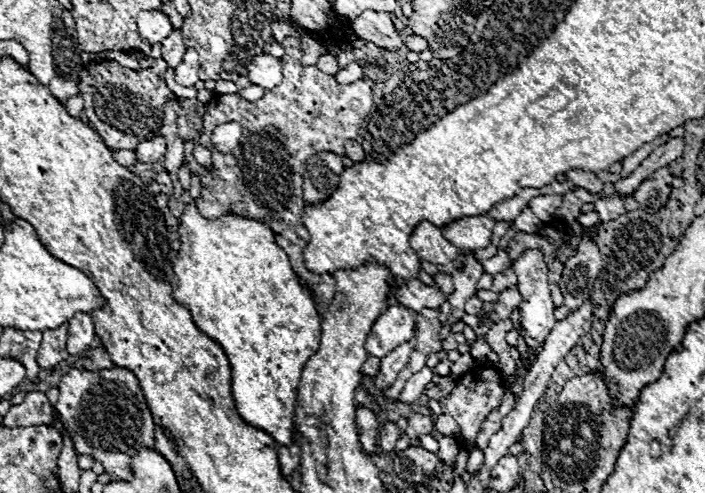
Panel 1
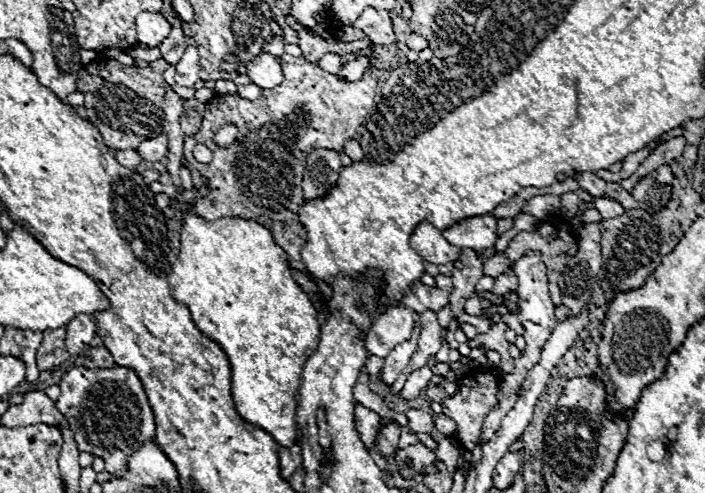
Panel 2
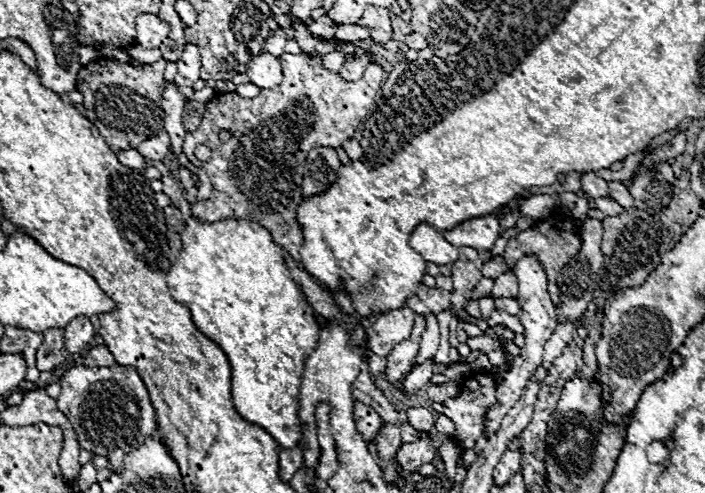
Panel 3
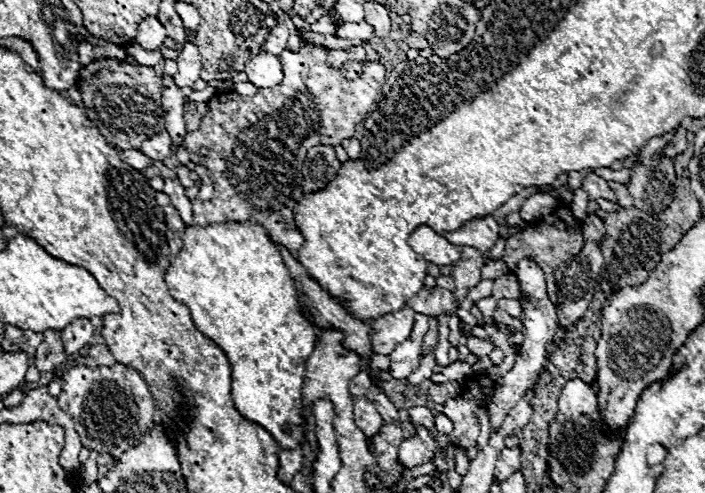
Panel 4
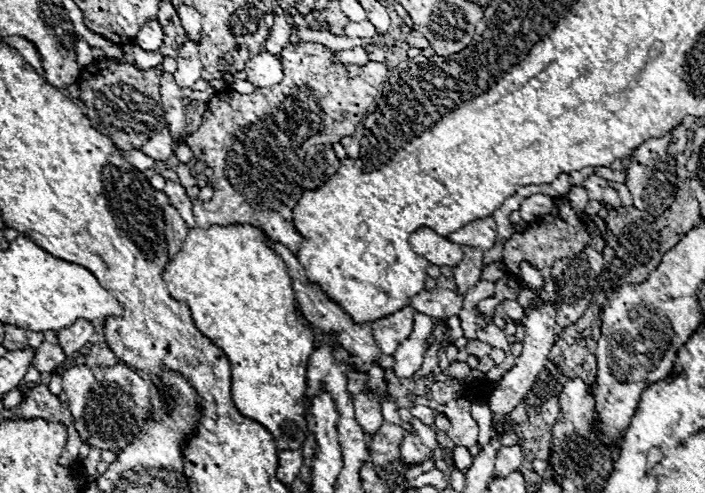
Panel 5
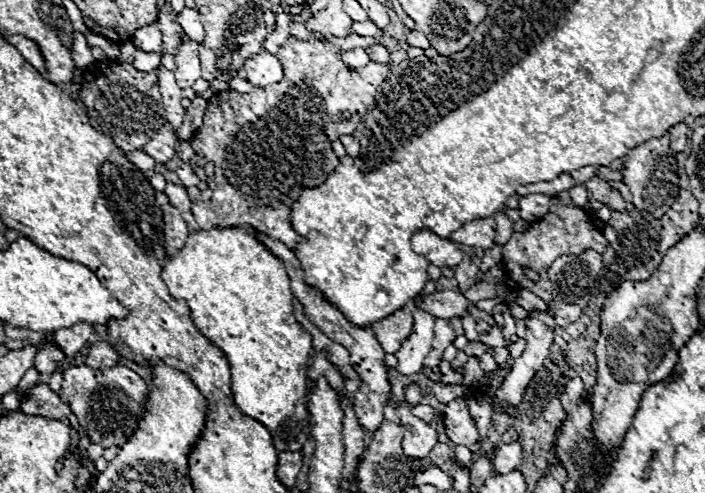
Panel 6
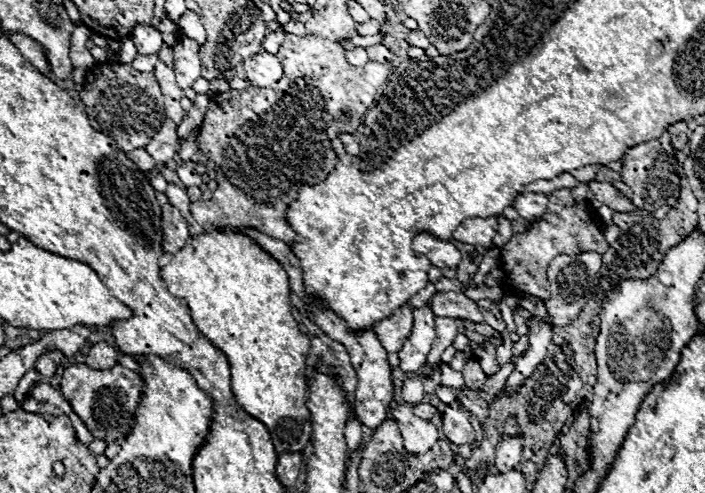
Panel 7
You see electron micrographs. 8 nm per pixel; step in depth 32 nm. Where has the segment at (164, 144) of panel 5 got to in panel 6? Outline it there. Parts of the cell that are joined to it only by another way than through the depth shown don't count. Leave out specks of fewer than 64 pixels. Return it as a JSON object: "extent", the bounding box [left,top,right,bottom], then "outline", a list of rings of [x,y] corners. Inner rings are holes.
{"extent":[142,122,180,162],"outline":[[[166,122],[166,124],[158,130],[158,134],[156,134],[146,146],[142,146],[142,150],[144,150],[148,156],[152,156],[156,162],[168,162],[168,160],[172,160],[172,156],[176,154],[178,144],[180,144],[180,140],[176,138],[176,132],[174,132],[172,124]]]}

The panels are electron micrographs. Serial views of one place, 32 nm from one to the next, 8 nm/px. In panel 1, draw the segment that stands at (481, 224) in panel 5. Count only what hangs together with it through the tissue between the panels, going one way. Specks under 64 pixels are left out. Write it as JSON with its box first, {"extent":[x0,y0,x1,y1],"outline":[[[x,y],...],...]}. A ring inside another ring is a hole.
{"extent":[442,216,496,250],"outline":[[[466,216],[442,228],[444,238],[460,250],[480,250],[490,246],[496,222],[490,216]]]}

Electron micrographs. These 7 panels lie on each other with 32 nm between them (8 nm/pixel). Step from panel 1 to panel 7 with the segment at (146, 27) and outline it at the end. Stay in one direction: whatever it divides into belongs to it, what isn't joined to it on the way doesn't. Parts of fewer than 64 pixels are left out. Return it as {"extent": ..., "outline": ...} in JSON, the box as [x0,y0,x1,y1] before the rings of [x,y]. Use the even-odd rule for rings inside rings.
{"extent":[130,26,162,56],"outline":[[[138,26],[132,30],[130,34],[132,42],[136,44],[136,50],[138,54],[142,56],[150,56],[150,54],[156,54],[162,46],[162,36],[156,28],[144,28],[144,26]]]}

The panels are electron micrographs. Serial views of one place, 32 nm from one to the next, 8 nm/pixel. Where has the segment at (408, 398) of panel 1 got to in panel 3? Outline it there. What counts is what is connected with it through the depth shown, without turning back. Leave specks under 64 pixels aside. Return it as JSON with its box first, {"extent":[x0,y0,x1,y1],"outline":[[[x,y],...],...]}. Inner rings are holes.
{"extent":[404,358,434,394],"outline":[[[428,358],[428,360],[424,360],[418,368],[414,368],[408,376],[406,376],[406,380],[404,380],[404,388],[406,388],[406,392],[410,392],[410,394],[414,394],[418,388],[422,388],[424,386],[424,382],[428,382],[430,378],[432,378],[432,368],[434,368],[434,360],[432,358]]]}

